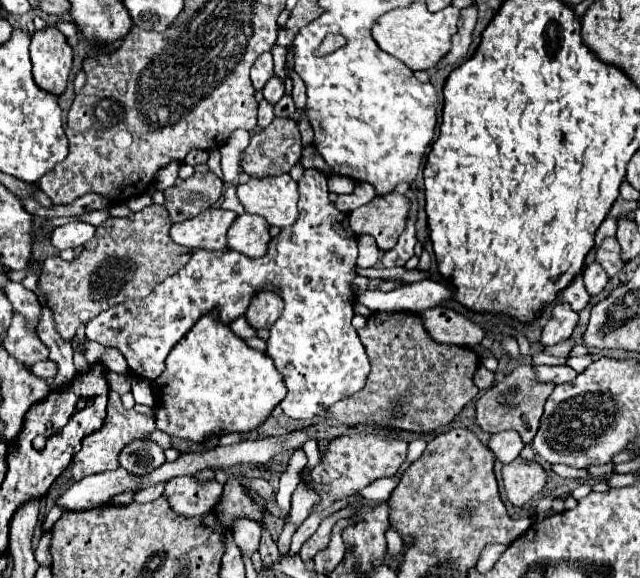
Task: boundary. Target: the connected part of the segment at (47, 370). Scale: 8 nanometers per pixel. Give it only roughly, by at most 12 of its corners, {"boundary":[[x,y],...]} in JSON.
{"boundary":[[47,360],[35,364],[31,370],[41,378],[53,378],[57,364]]}

